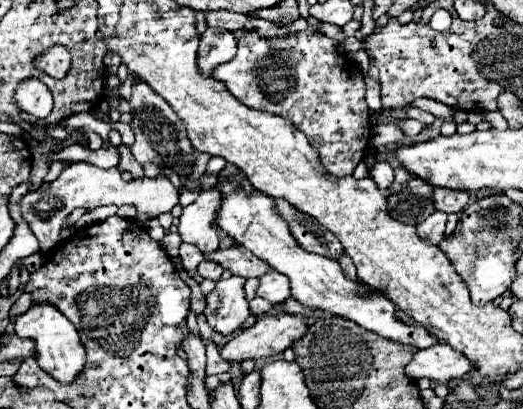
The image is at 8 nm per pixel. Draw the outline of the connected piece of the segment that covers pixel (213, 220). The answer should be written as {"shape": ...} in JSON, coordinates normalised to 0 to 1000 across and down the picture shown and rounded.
{"shape":[[[384,465],[380,484],[350,509],[342,572],[358,597],[373,597],[388,621],[419,606],[415,577],[415,465]]]}

